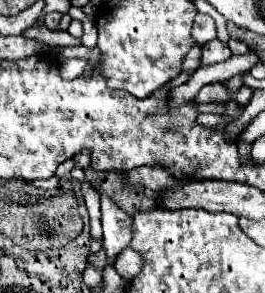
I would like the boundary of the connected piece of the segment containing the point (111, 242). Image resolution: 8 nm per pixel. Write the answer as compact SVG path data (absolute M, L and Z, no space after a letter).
M100 196L102 206L102 228L104 228L104 240L102 246L110 256L118 256L122 252L130 238L132 238L132 216L120 210L108 196Z

